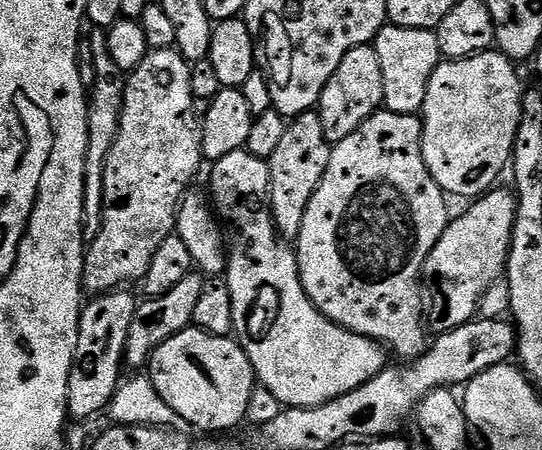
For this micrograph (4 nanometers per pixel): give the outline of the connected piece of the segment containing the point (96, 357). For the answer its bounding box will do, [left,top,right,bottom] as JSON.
[68,291,138,420]

